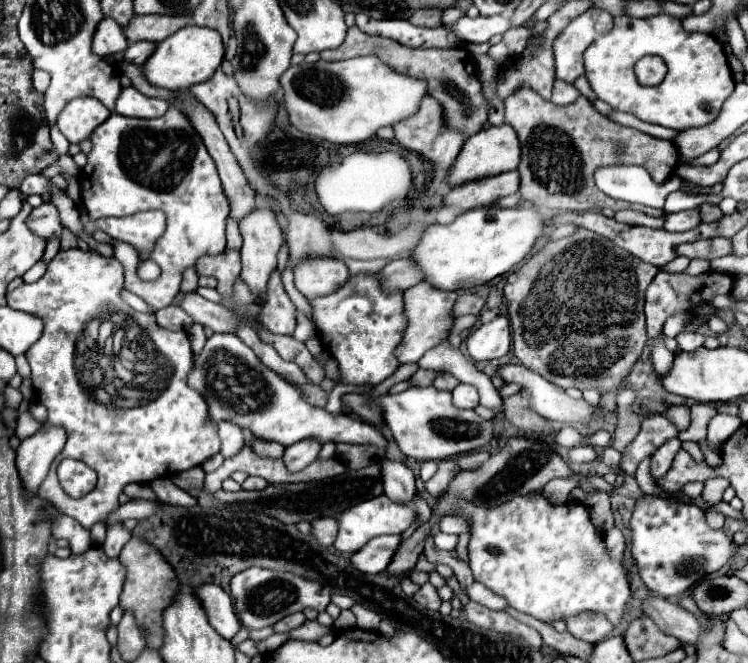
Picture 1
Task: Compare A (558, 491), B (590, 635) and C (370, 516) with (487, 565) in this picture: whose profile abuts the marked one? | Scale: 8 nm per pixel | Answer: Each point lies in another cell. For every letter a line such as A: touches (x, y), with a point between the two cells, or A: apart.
A: touches (549, 501)
B: touches (595, 612)
C: apart

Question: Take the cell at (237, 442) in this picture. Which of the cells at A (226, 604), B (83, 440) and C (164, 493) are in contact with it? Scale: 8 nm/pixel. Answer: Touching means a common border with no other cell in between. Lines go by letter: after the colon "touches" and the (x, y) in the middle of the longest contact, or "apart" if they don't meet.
A: apart
B: touches (219, 438)
C: apart

